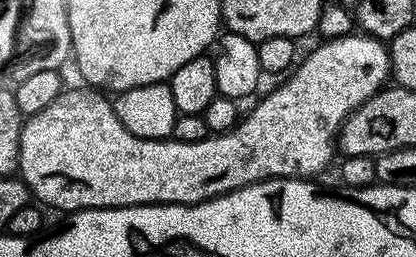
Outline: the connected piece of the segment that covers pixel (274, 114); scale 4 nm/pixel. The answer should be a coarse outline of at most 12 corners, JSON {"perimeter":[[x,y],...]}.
{"perimeter":[[319,41],[237,125],[132,136],[63,89],[22,123],[43,207],[193,206],[313,179],[390,78],[385,41]]}

